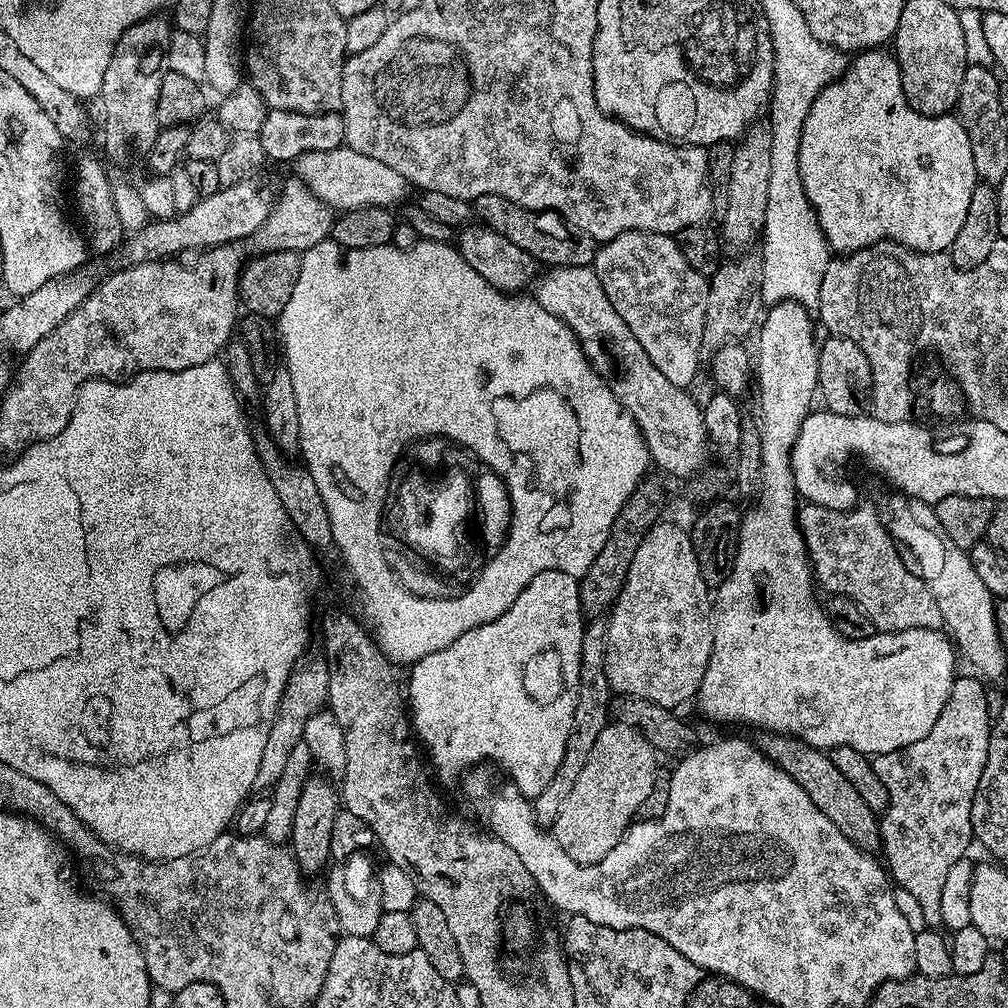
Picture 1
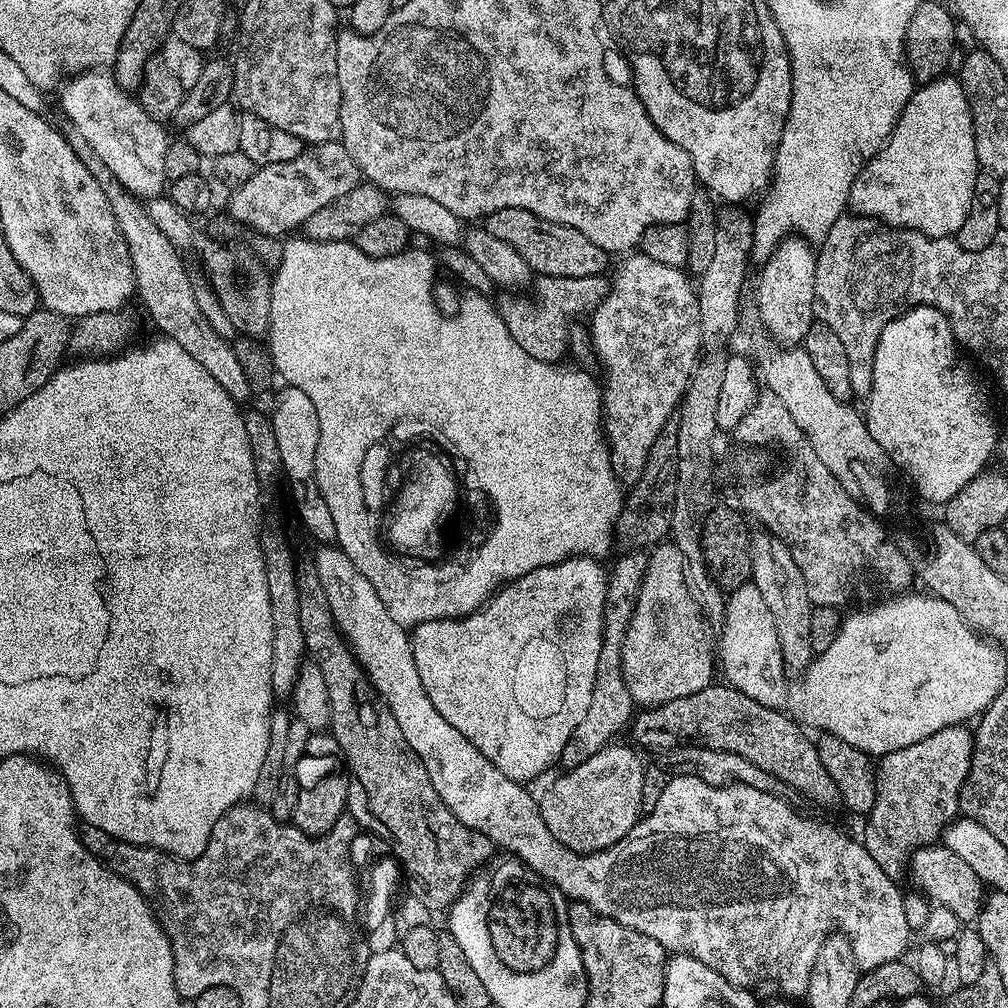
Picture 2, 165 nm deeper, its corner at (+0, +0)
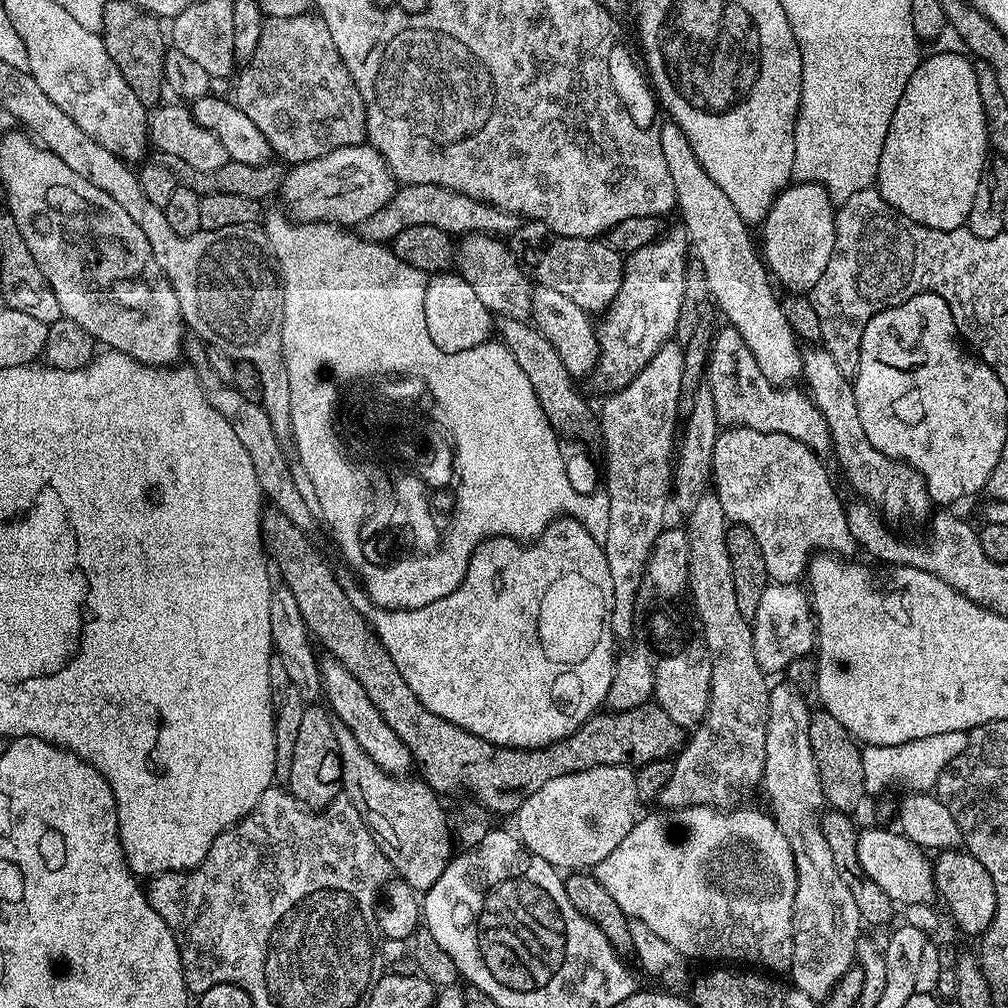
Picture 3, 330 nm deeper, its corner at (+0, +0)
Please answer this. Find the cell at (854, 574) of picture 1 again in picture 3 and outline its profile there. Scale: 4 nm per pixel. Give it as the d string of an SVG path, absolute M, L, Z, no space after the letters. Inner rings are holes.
M725 427L719 433L717 441L714 444L713 464L711 479L714 481L714 495L722 502L722 510L725 517L733 525L741 528L748 528L750 534L754 534L754 538L758 538L758 546L762 549L762 558L766 558L766 574L769 581L778 583L780 586L795 585L797 581L805 575L808 562L813 554L835 554L841 558L851 557L852 551L857 551L858 545L856 539L850 534L848 529L848 514L846 511L845 501L840 501L840 496L836 493L836 488L832 485L832 480L828 477L828 472L824 469L824 464L817 453L812 452L802 442L798 442L798 438L790 438L786 434L778 434L777 432L763 432L762 430L750 430L749 428L733 428Z

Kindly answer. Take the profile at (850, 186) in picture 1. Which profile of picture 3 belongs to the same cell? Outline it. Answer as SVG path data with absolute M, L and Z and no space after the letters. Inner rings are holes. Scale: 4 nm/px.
M933 51L932 57L921 59L919 68L910 74L910 82L906 82L906 90L902 98L898 98L898 106L894 110L894 118L890 122L890 130L886 134L886 146L882 146L882 158L878 162L878 174L875 187L882 194L884 201L894 210L898 210L906 218L918 222L922 226L930 226L934 230L954 230L967 225L970 206L974 203L974 194L978 190L978 178L982 178L984 161L990 155L988 131L986 130L986 118L982 110L982 98L978 94L978 78L976 77L976 65L967 55L958 53L940 53Z

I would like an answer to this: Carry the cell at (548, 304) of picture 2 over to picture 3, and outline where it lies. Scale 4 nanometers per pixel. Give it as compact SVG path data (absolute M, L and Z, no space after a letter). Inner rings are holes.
M680 226L670 229L669 232L667 229L660 239L655 240L650 246L642 246L638 250L627 253L622 286L614 302L598 320L600 358L596 361L596 371L590 376L594 391L611 394L617 388L626 387L644 369L646 362L650 362L650 358L654 358L654 354L658 354L658 350L662 350L662 346L676 336L678 314L682 310L682 290L686 288L686 270L689 259L688 233Z

